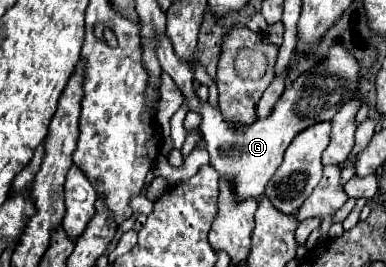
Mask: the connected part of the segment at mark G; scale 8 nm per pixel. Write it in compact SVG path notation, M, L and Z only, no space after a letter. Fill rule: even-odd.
M166 35L158 37L156 55L158 55L160 67L174 79L174 83L182 91L188 103L188 109L202 117L200 131L206 141L210 165L218 171L220 179L230 181L230 187L238 201L248 199L248 197L260 197L264 193L264 187L272 179L274 171L280 167L284 151L290 145L290 141L310 125L332 121L338 109L354 97L360 85L358 61L342 45L334 45L330 47L330 53L322 63L318 63L310 73L300 75L282 93L280 101L274 105L268 117L256 119L252 125L234 125L222 117L218 107L212 107L210 103L200 103L196 89L194 89L194 77L192 77L190 65L184 61L178 61L178 57L174 55L170 47L170 39Z

